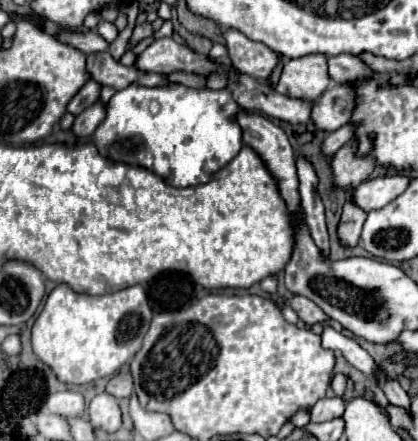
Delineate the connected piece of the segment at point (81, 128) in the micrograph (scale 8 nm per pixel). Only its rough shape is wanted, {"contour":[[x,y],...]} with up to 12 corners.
{"contour":[[96,102],[76,116],[76,136],[90,136],[104,120],[104,104]]}

